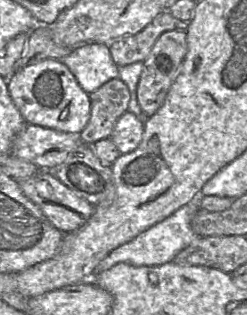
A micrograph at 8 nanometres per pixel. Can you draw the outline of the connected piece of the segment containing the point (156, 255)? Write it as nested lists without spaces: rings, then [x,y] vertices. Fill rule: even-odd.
[[[199,198],[185,204],[162,221],[109,252],[95,267],[93,275],[106,271],[118,263],[127,263],[133,266],[158,266],[172,262],[181,250],[201,238],[191,226],[191,220],[198,211],[200,211]]]

